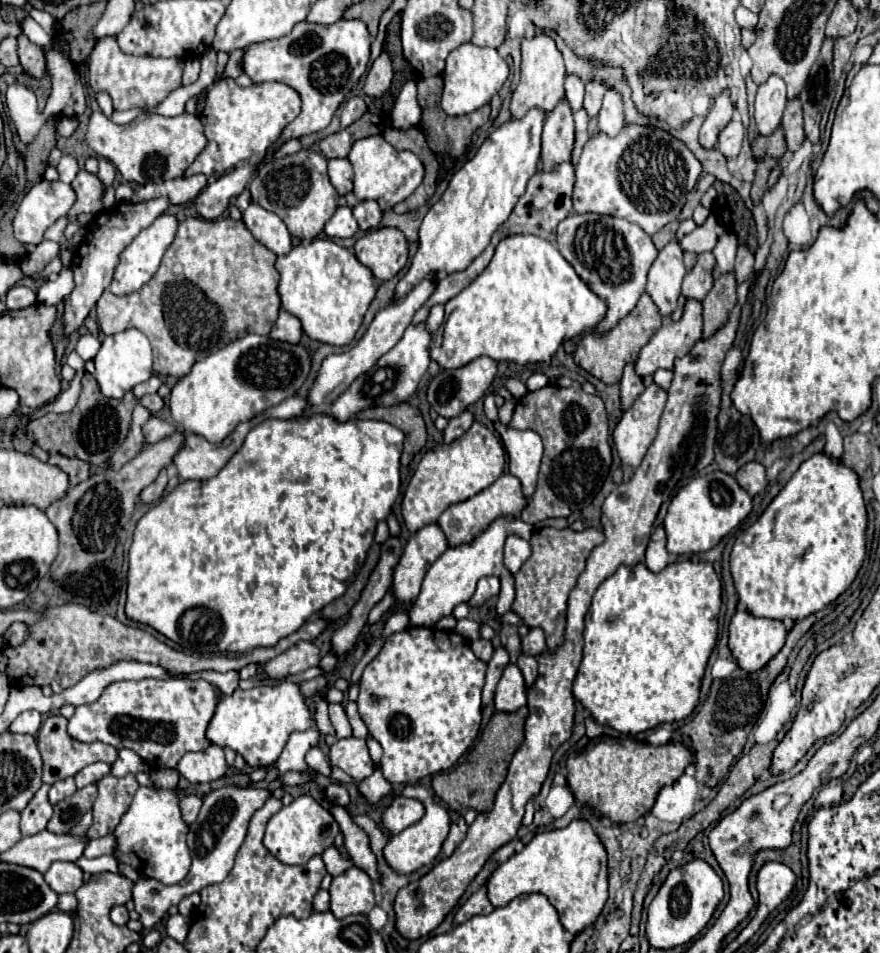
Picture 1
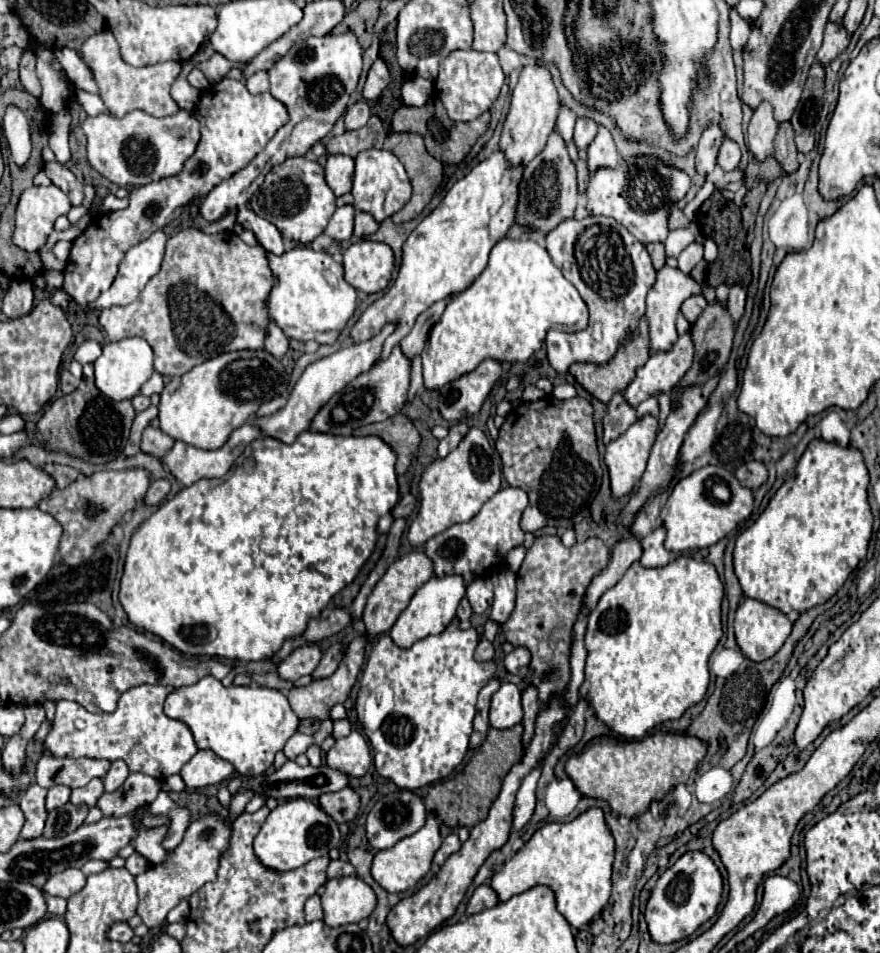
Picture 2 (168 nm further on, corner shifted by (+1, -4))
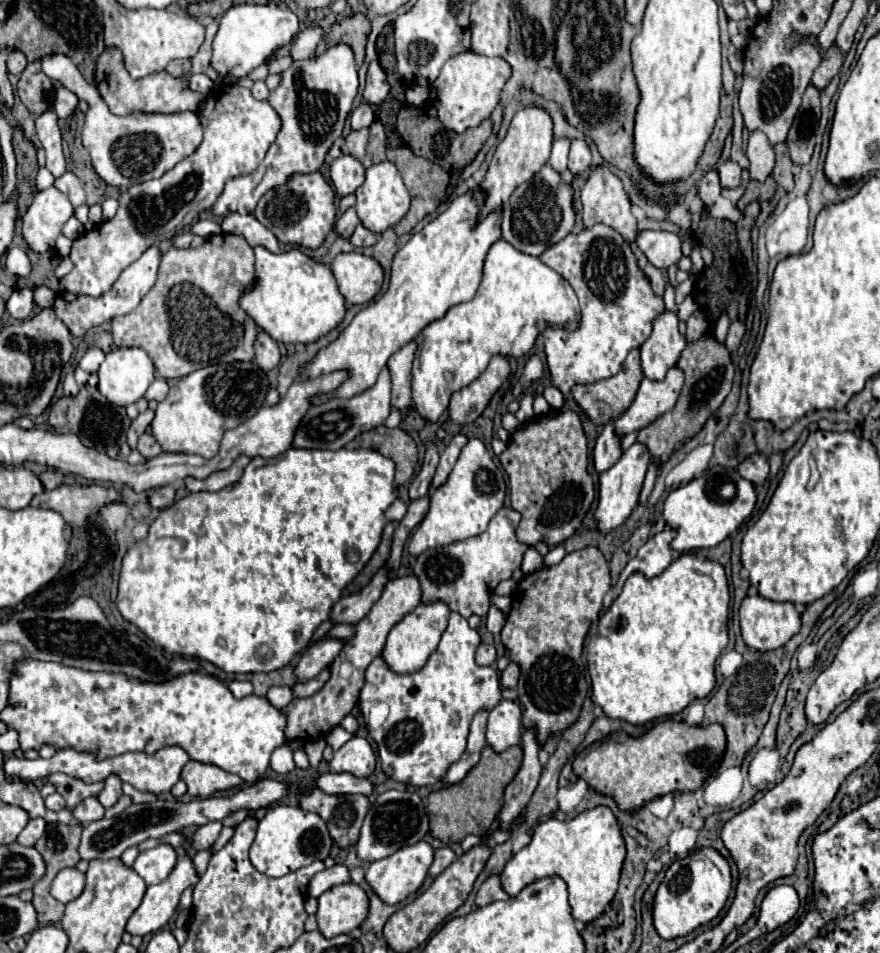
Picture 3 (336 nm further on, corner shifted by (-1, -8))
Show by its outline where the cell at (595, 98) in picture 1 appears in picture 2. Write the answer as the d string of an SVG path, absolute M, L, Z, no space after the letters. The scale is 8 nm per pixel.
M579 118L575 124L575 134L573 134L573 142L577 146L577 150L583 150L591 144L591 140L595 138L597 132L597 124L593 120L587 118Z

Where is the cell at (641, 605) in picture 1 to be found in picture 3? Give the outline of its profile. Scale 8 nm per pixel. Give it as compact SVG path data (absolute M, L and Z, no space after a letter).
M683 554L675 562L671 562L665 572L661 572L655 578L645 578L645 576L641 576L641 572L631 574L627 578L621 594L617 596L617 600L601 616L599 626L597 626L597 636L591 638L591 642L587 646L587 662L589 662L589 674L591 674L591 700L593 700L593 704L601 706L605 716L609 716L613 720L625 720L629 724L641 726L641 724L647 724L647 722L657 720L657 718L679 714L691 700L705 698L715 686L715 660L723 652L723 648L727 646L727 616L729 616L729 586L727 586L725 570L717 562L699 560L691 554Z

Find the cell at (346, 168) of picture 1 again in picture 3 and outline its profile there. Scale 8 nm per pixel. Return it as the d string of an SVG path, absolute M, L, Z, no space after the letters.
M339 156L331 164L331 180L333 180L335 194L339 198L353 194L361 186L363 178L365 178L365 168L353 156Z

